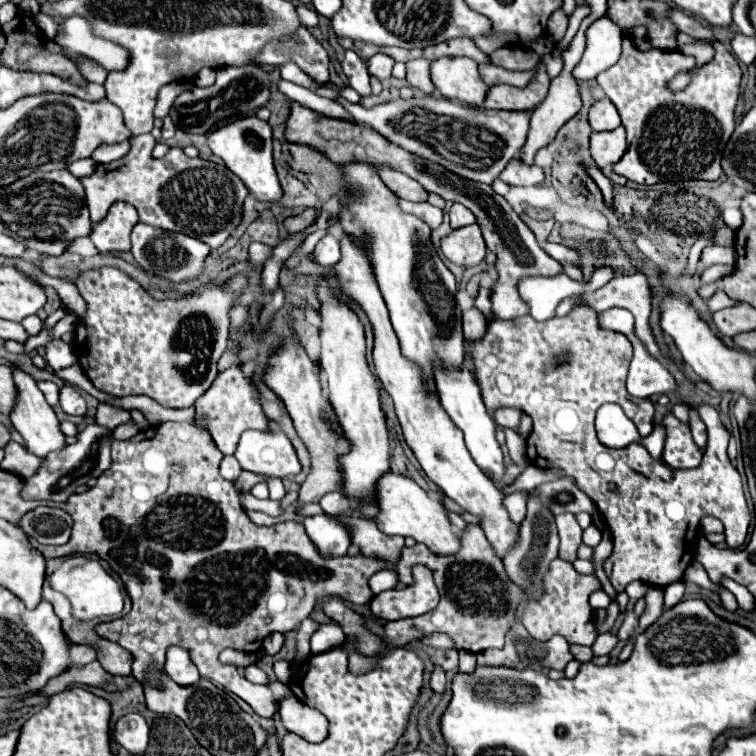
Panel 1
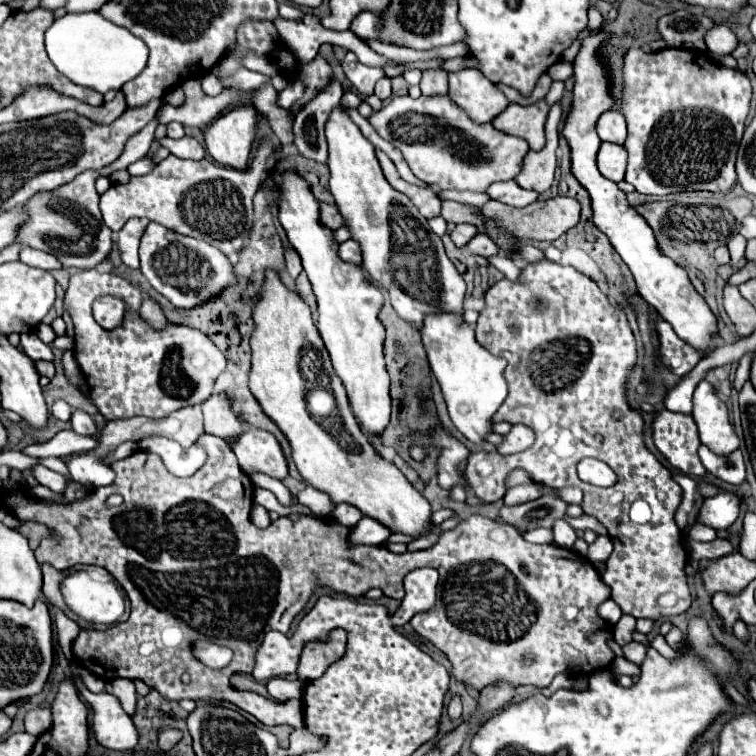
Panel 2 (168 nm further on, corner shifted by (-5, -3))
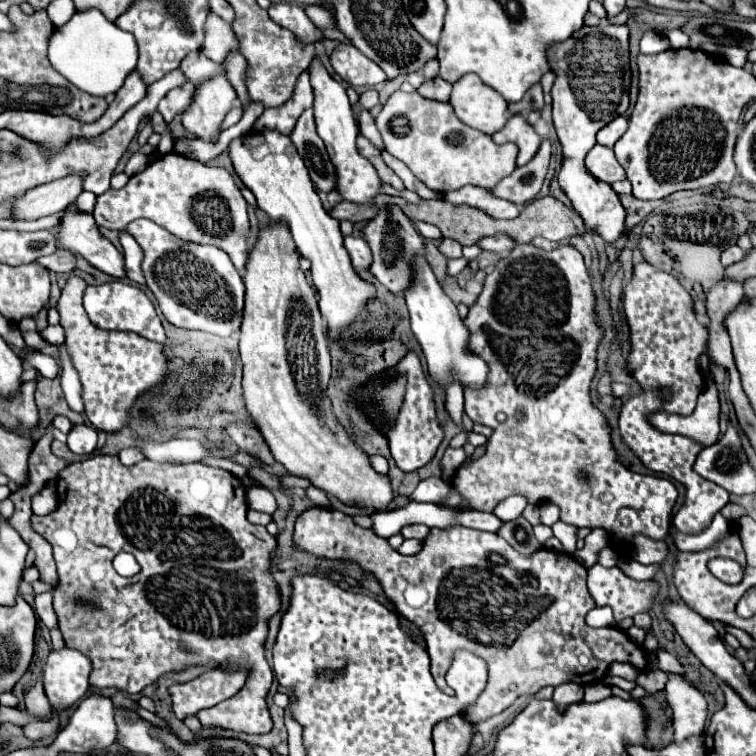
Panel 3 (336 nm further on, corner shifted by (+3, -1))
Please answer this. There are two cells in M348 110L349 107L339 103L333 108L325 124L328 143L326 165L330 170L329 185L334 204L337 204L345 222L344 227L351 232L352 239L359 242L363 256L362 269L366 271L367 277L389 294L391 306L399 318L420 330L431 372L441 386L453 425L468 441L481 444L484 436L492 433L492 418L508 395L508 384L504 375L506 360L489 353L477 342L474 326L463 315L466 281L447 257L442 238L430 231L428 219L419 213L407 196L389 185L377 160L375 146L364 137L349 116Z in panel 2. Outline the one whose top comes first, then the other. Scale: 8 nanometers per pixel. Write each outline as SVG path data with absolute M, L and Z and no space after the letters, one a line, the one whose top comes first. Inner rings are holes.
M339 103L331 111L325 124L328 143L328 161L330 170L330 191L334 204L340 211L345 226L351 232L352 239L359 242L362 251L362 269L372 283L379 285L391 298L391 306L399 318L412 323L421 330L423 318L436 313L453 313L463 315L463 301L466 297L466 281L446 255L442 238L430 231L428 219L419 213L413 202L391 187L383 176L376 148L364 137L356 123L349 116L349 107Z
M436 313L426 315L420 330L423 348L430 363L431 372L441 386L443 399L447 404L449 417L453 425L473 444L484 442L484 436L492 433L494 414L501 407L508 395L508 384L505 380L506 360L496 357L481 347L477 342L474 326L464 315L459 316L453 313Z

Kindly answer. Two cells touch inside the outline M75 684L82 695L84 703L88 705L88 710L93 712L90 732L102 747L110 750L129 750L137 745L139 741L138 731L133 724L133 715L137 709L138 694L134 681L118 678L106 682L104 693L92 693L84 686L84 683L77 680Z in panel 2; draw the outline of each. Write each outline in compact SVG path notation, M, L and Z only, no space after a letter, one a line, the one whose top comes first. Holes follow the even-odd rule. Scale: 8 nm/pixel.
M118 678L106 682L106 691L115 695L116 699L119 699L123 710L133 717L137 709L138 694L136 693L136 687L134 681Z
M79 680L75 684L88 710L93 712L90 732L97 743L110 750L129 750L135 747L139 741L138 731L119 699L108 691L92 693Z

